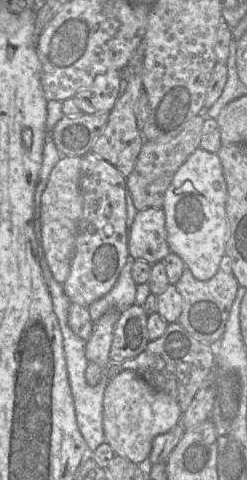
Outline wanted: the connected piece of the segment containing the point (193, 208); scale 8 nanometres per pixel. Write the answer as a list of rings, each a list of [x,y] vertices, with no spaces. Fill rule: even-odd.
[[[201,147],[176,171],[165,193],[163,210],[170,250],[183,260],[192,275],[200,281],[207,281],[216,274],[225,255],[229,239],[226,201],[227,184],[219,156]]]

